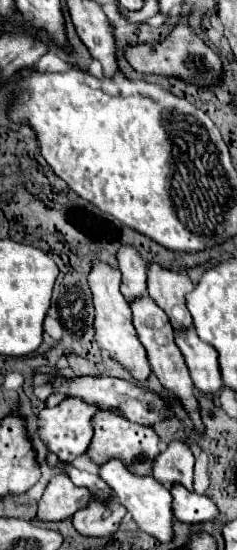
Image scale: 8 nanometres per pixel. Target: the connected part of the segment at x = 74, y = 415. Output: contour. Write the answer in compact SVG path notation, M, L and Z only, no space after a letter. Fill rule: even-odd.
M67 397L65 401L61 401L57 407L51 409L43 409L39 413L39 419L43 421L41 431L41 439L43 443L49 447L51 453L55 453L61 461L73 461L77 455L83 455L91 443L93 437L93 427L91 427L91 419L93 415L99 411L99 405L91 405L85 403L79 397Z

